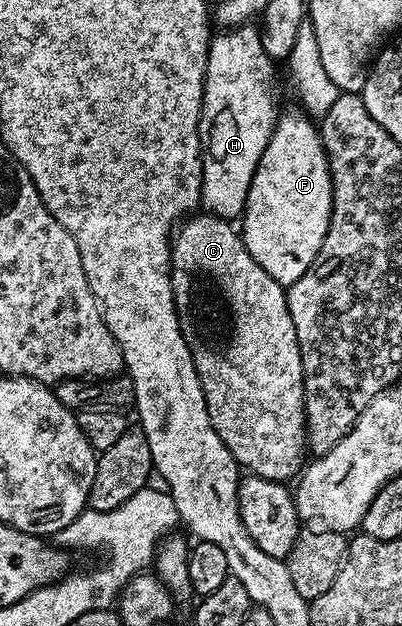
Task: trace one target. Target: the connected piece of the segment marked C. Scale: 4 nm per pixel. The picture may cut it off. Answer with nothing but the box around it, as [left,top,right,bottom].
[170,212,308,483]

